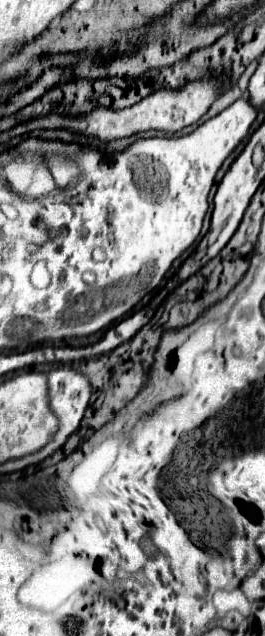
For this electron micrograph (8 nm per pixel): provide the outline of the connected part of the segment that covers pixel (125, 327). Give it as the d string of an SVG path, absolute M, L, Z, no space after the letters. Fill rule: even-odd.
M143 308L141 312L137 312L137 314L131 314L129 318L125 318L123 322L119 322L117 326L115 326L115 330L117 330L117 336L119 336L119 342L123 344L123 342L127 342L127 340L131 340L149 320L151 320L151 310L149 308Z

